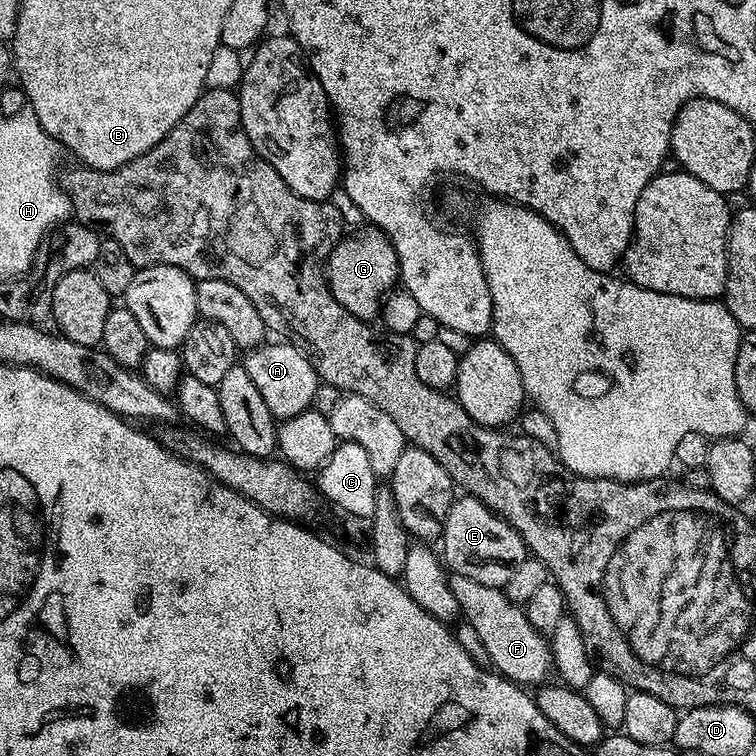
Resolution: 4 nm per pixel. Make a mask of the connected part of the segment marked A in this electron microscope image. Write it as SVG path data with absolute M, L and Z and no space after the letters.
M265 342L259 348L251 349L245 355L248 357L243 357L242 363L246 374L250 374L254 386L258 386L258 391L262 393L266 406L270 406L270 414L277 421L282 421L294 418L294 414L309 411L316 403L316 391L320 389L322 381L300 349L291 342L276 343L280 344Z

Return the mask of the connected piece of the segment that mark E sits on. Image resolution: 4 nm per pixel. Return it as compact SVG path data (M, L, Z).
M467 494L453 499L444 519L443 544L442 560L452 572L474 578L474 582L482 582L482 586L495 588L503 588L506 582L510 582L514 570L518 570L518 566L530 556L524 539L514 526L506 523L497 512L491 512L481 500Z

